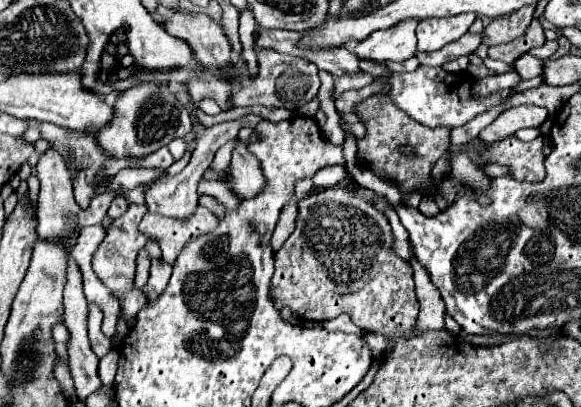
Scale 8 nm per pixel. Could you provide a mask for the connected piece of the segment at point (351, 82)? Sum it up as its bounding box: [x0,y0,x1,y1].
[333,73,373,99]

